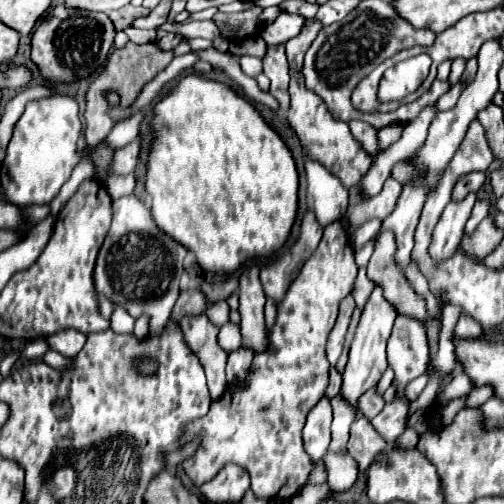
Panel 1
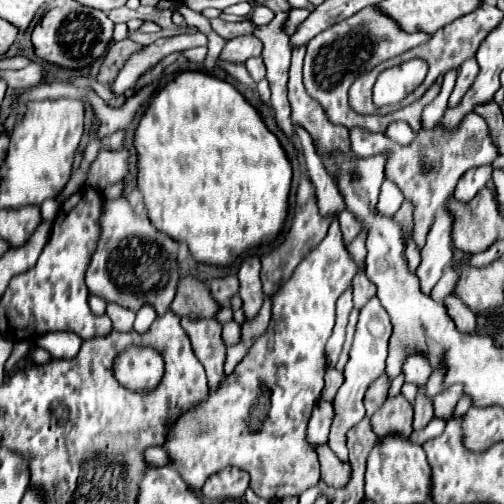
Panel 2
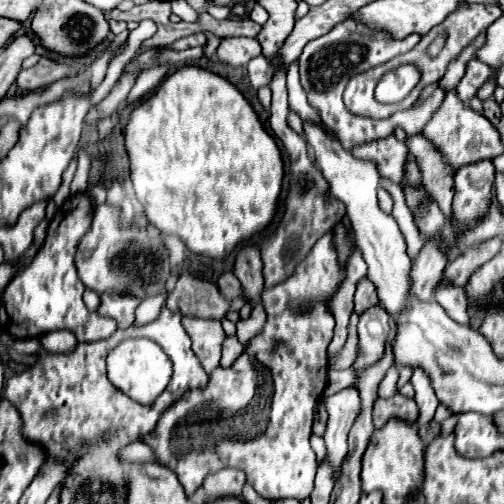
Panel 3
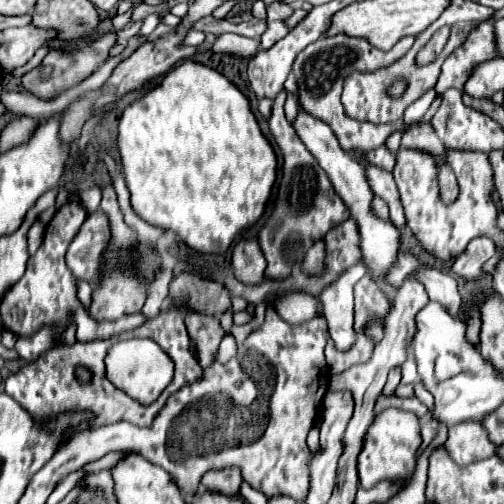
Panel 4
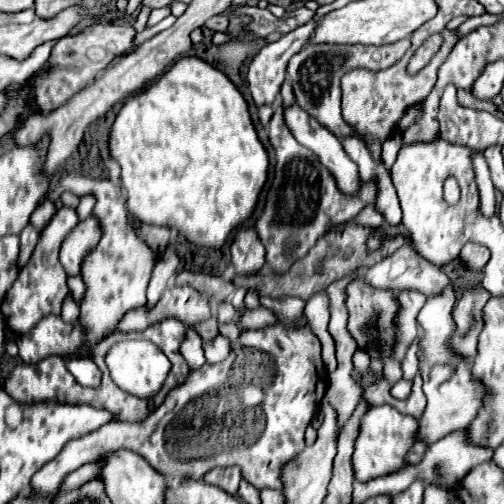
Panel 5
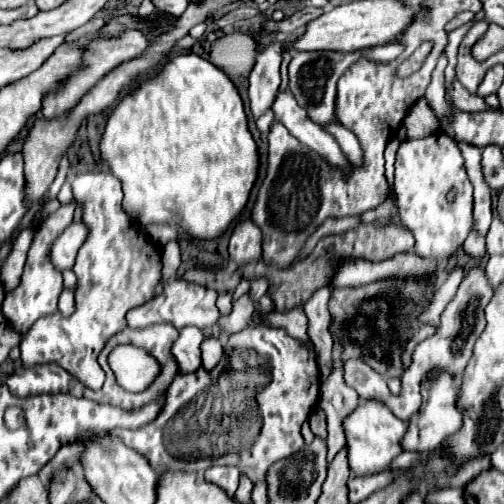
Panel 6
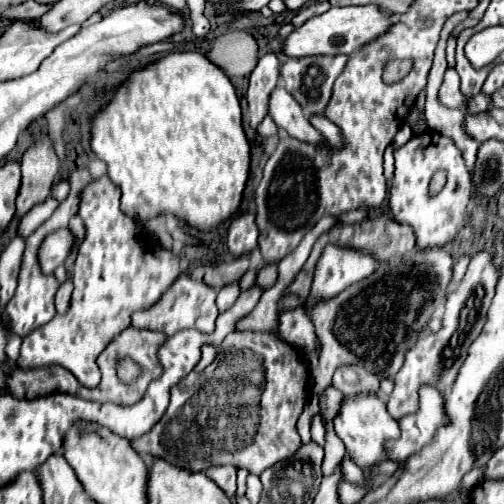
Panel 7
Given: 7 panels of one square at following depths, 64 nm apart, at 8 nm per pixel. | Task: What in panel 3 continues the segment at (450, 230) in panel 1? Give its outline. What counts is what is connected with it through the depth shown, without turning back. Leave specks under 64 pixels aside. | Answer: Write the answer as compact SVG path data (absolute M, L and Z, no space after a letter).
M430 236L412 266L412 296L418 300L430 300L436 282L442 278L446 262L448 254L442 248L442 240L438 236Z

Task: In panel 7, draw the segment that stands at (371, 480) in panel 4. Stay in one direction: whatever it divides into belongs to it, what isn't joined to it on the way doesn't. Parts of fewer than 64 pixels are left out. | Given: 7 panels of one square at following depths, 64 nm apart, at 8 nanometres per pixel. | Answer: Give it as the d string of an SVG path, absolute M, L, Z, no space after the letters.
M376 394L348 396L348 400L344 400L344 408L340 410L340 416L336 416L336 420L334 420L334 428L336 428L336 434L344 440L348 456L362 470L368 470L368 468L380 464L382 460L386 460L386 452L384 452L386 440L400 436L398 422L388 414L384 400L380 400L380 396L376 396Z

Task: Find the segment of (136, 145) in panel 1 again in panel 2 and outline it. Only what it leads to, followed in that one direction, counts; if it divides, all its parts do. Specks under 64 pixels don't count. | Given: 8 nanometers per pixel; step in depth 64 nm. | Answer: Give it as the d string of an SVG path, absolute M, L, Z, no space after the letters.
M100 150L98 158L94 160L86 184L92 184L94 188L104 190L112 182L120 182L128 174L128 160L130 152L120 150L120 152L110 152L110 150Z

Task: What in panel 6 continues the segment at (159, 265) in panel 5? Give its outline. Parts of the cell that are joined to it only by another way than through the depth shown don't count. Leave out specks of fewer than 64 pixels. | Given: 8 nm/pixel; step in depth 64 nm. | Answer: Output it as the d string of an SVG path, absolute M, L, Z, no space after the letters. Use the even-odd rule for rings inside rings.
M171 240L164 246L162 252L162 262L164 262L164 272L162 272L162 286L168 282L170 276L176 274L178 266L180 266L180 249L175 240ZM176 268L176 270L174 270Z

